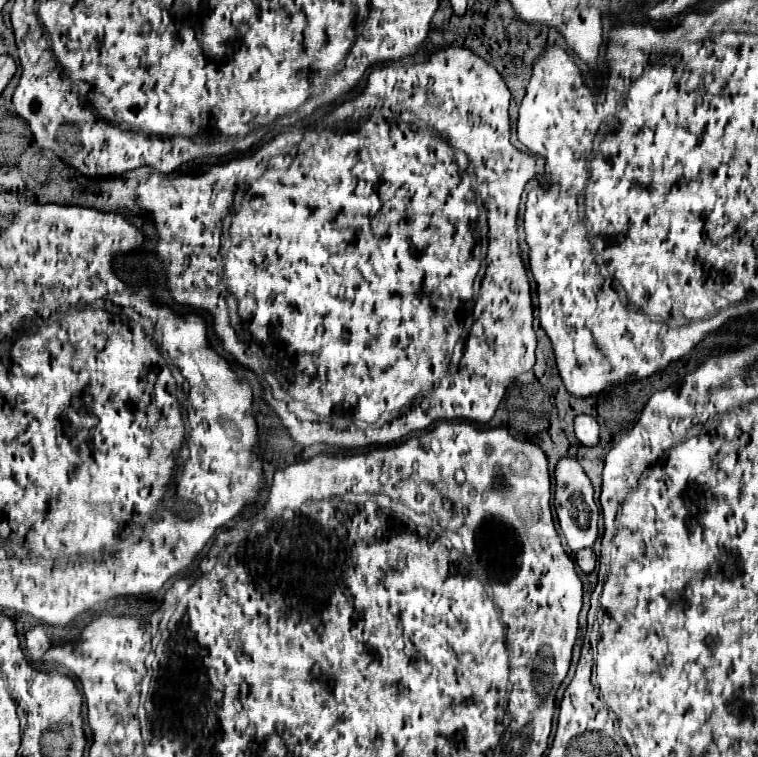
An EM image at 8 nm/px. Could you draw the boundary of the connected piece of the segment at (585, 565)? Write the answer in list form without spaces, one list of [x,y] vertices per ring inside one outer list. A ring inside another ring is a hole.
[[[581,549],[581,551],[575,553],[575,563],[581,567],[583,573],[591,573],[595,569],[597,557],[595,557],[593,549]]]

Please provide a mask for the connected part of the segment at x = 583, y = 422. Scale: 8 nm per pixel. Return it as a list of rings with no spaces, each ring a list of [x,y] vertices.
[[[575,417],[575,435],[585,447],[595,447],[599,443],[599,425],[593,417]]]

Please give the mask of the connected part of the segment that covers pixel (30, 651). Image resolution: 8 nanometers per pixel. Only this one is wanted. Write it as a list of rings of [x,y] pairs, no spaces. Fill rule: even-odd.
[[[35,627],[31,631],[25,633],[25,649],[27,649],[27,655],[33,659],[33,661],[41,661],[43,653],[51,647],[49,643],[49,635],[43,627]]]

